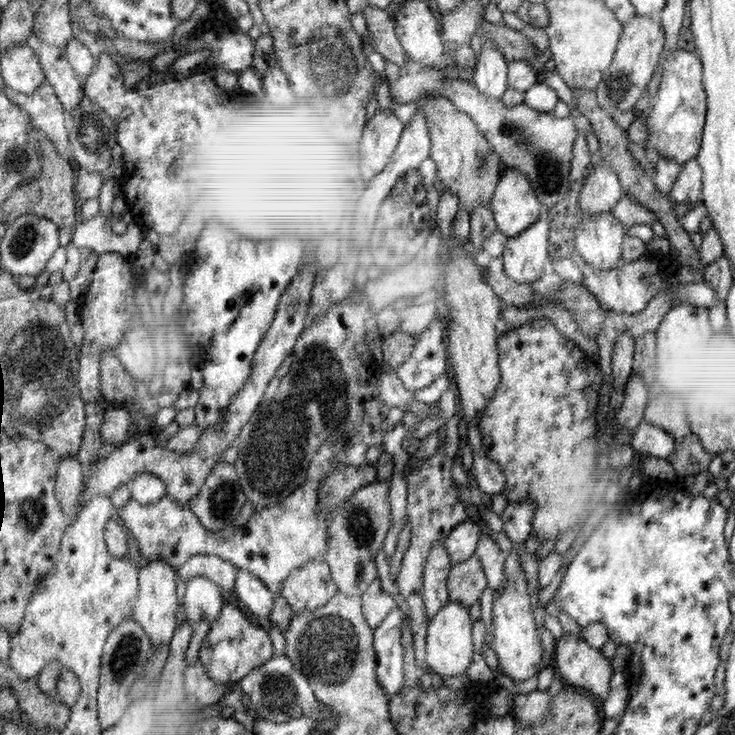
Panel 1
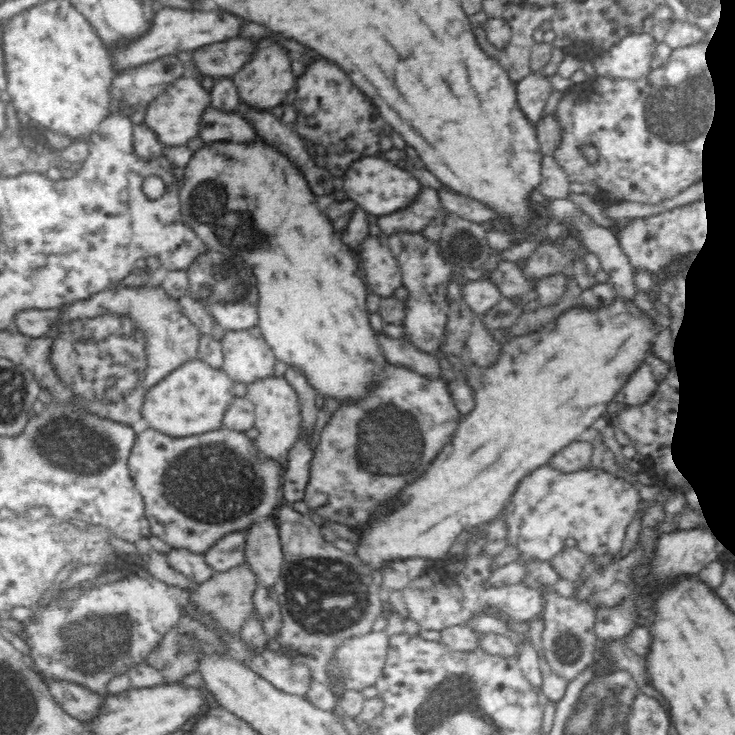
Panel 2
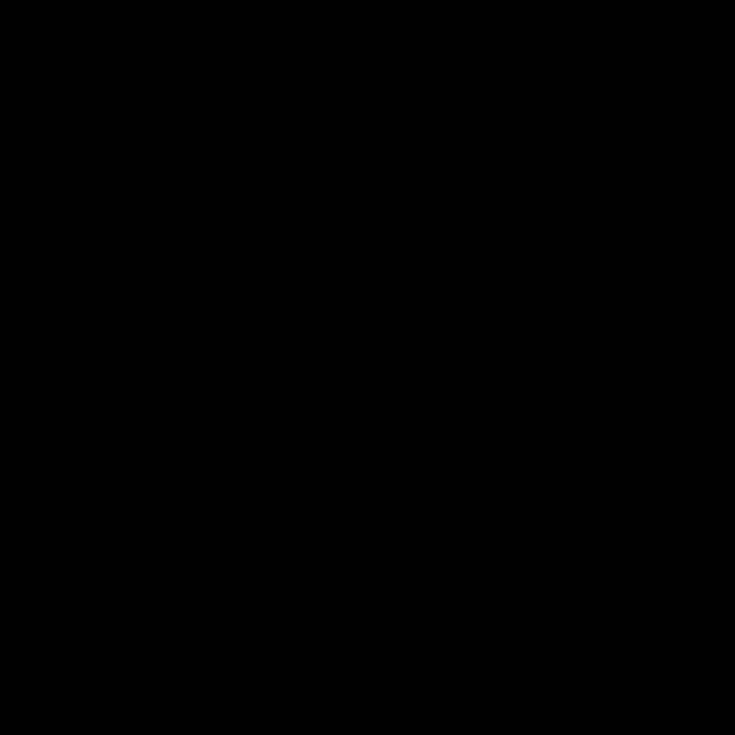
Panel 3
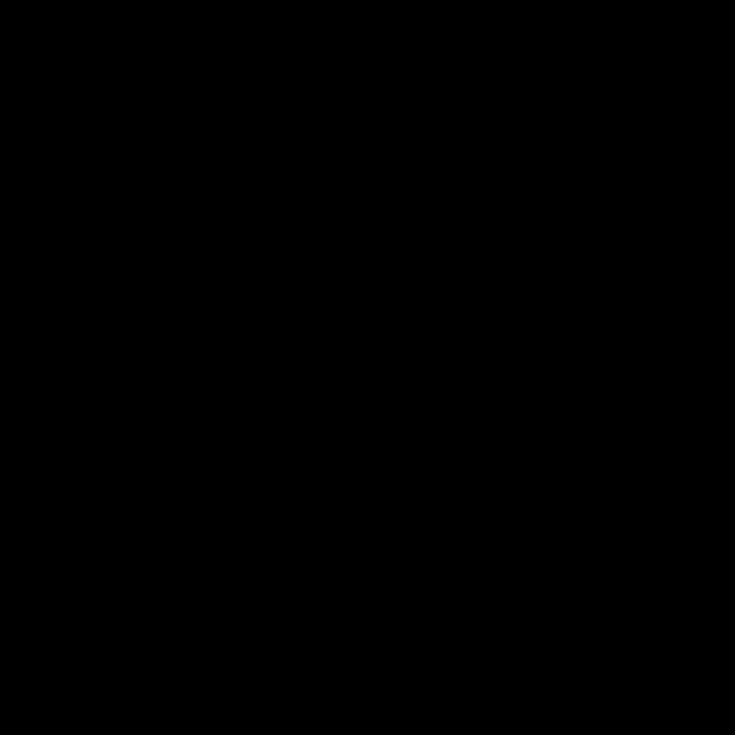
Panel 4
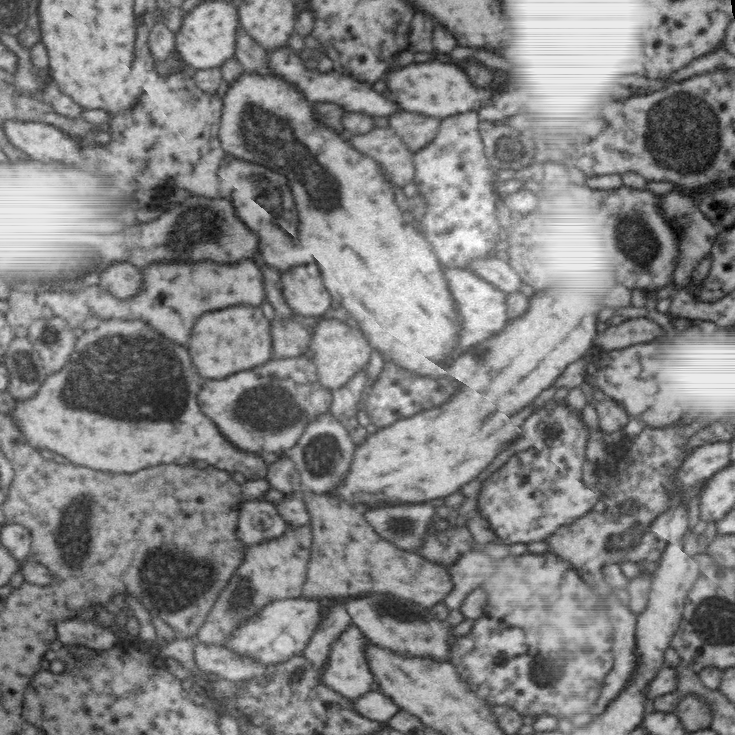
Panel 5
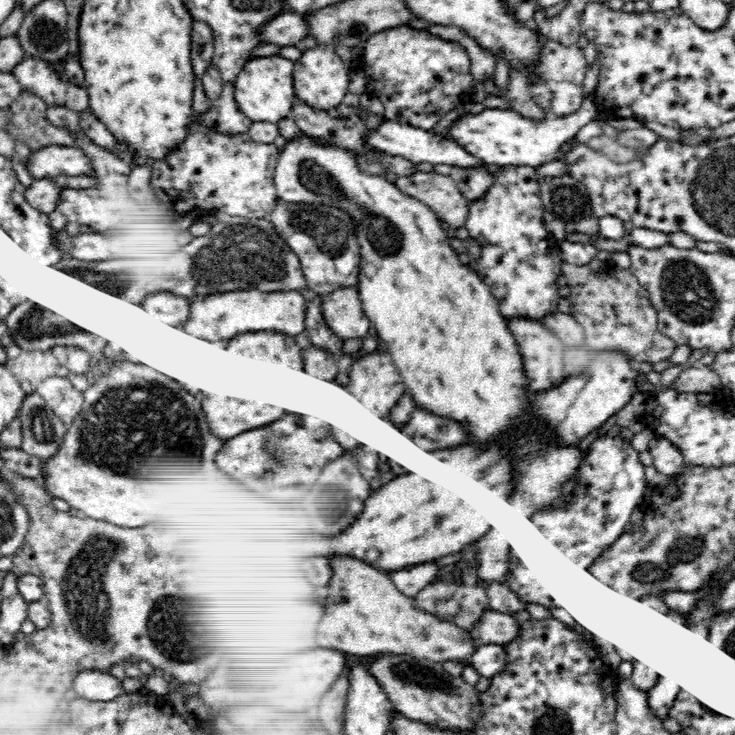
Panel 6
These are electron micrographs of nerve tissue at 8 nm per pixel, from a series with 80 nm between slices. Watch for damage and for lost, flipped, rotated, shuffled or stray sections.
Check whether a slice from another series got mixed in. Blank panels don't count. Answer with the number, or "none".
1

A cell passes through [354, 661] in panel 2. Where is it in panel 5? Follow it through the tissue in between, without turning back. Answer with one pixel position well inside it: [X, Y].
[468, 572]

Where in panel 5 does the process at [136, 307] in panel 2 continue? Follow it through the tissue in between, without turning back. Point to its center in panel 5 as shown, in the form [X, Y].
[176, 293]

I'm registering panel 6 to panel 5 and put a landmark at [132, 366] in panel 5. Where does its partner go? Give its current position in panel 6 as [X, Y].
[143, 423]

